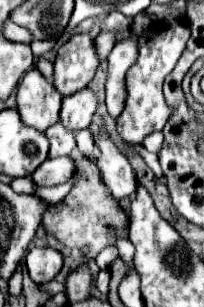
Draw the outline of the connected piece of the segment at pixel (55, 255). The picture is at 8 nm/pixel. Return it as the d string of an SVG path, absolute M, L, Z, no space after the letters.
M34 247L26 255L28 275L36 285L44 285L52 281L62 269L62 253L50 247Z

